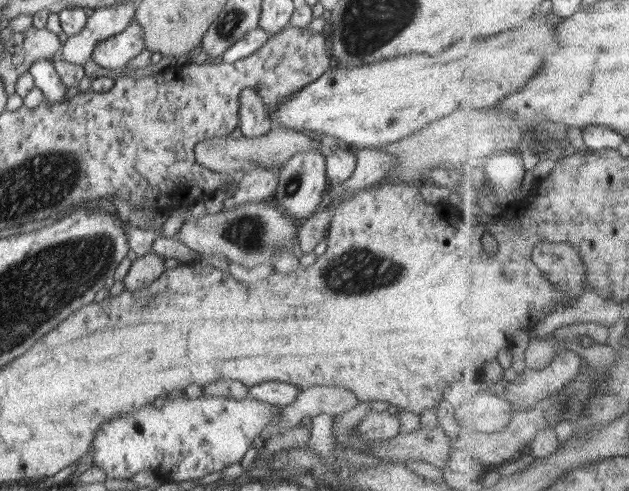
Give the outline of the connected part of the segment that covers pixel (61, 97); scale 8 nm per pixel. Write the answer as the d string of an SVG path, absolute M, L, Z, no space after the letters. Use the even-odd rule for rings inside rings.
M32 59L28 72L33 76L34 87L43 92L44 100L61 103L69 99L70 89L63 85L53 62L49 62L49 59Z

